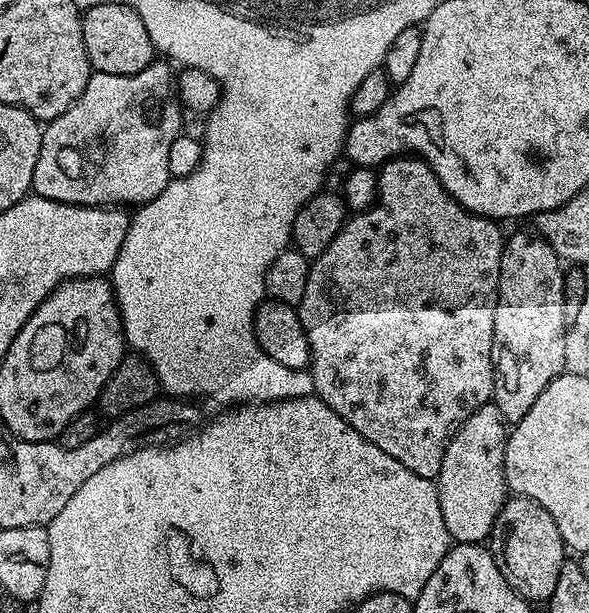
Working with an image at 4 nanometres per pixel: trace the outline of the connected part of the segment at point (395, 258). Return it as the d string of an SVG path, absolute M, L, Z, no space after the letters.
M406 155L395 157L380 166L377 173L377 200L372 206L356 215L350 216L344 227L331 239L327 251L312 258L307 275L307 291L296 306L309 344L309 364L313 375L313 393L320 397L335 415L347 422L367 443L375 443L379 451L387 451L391 459L399 459L407 471L435 479L443 467L443 455L449 441L459 431L459 427L479 407L490 404L493 399L493 364L491 363L491 339L495 331L495 307L497 288L501 270L501 250L503 232L496 220L481 217L465 209L439 183L435 171L420 157Z

